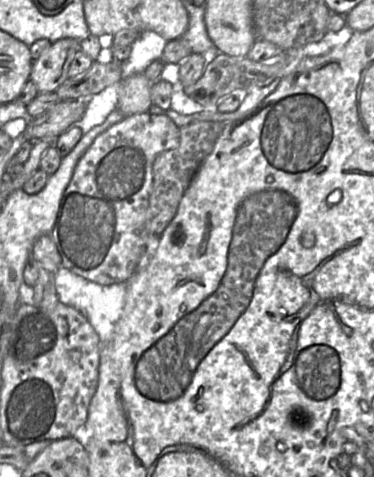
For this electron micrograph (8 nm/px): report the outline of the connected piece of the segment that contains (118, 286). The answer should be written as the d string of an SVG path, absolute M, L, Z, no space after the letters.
M60 266L55 273L55 286L58 300L81 312L94 328L98 334L101 349L102 345L111 339L115 325L121 317L125 301L126 282L100 285Z

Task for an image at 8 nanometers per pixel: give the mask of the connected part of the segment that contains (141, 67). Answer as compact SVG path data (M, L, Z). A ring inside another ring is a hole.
M143 31L131 45L131 54L123 65L122 78L143 73L153 61L161 58L167 42L154 31Z

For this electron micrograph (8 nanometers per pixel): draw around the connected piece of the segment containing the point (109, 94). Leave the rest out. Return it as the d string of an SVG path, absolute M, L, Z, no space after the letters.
M118 84L105 88L102 92L88 99L86 111L82 119L73 126L79 126L84 134L93 127L102 124L108 115L117 109Z

